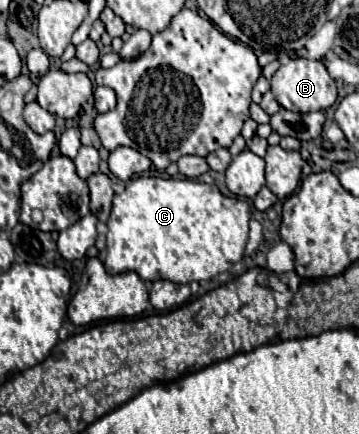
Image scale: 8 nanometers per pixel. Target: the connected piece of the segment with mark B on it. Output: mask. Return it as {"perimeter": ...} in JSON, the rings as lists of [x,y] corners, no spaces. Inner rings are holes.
{"perimeter":[[[291,59],[287,65],[281,65],[271,77],[271,93],[277,97],[283,109],[299,113],[323,111],[337,101],[337,85],[329,77],[325,65],[321,61],[309,61],[309,59]]]}

